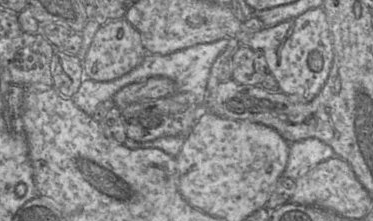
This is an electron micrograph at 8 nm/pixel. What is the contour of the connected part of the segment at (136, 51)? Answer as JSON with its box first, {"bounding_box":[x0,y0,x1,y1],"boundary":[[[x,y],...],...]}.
{"bounding_box":[83,19,146,81],"boundary":[[[126,19],[110,20],[101,25],[83,61],[85,77],[95,81],[112,81],[138,66],[146,56],[140,33]]]}

